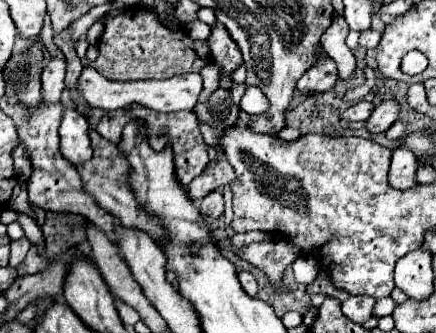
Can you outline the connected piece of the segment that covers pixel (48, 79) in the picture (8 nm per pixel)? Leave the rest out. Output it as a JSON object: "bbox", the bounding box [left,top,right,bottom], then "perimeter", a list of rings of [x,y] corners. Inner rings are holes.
{"bbox":[41,57,65,103],"perimeter":[[[53,57],[41,73],[43,103],[57,103],[57,99],[61,99],[61,93],[65,89],[63,79],[65,79],[65,61],[61,57]]]}

